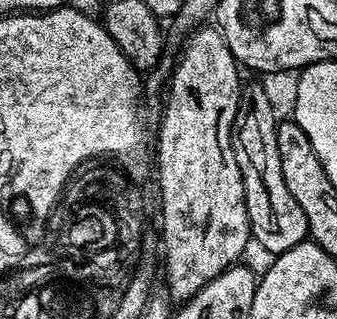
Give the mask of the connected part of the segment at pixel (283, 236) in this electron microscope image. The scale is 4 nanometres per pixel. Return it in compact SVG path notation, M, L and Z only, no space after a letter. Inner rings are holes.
M245 83L240 89L240 101L238 102L238 114L236 115L236 131L234 143L236 145L236 161L242 170L242 182L244 183L244 201L248 211L248 221L252 227L252 240L260 243L271 254L279 254L298 246L308 236L308 223L306 214L302 214L302 206L294 202L294 194L286 190L286 178L282 178L282 162L278 158L278 138L276 126L278 117L272 109L272 100L268 92L260 84Z

